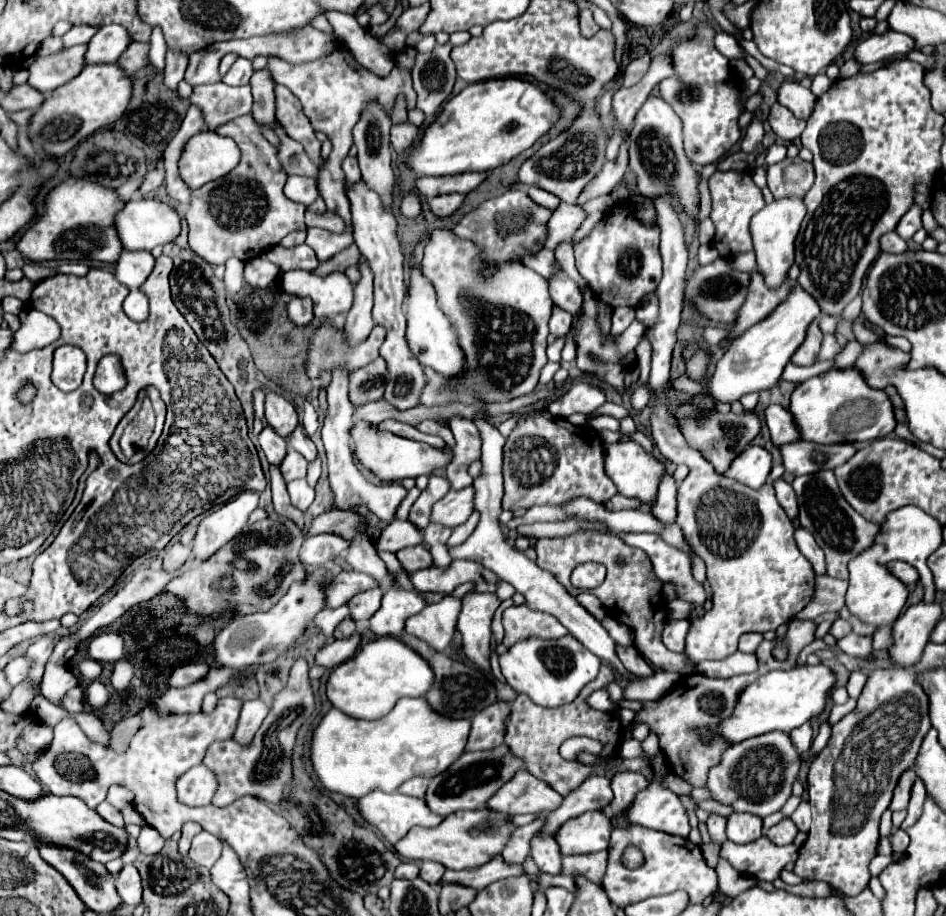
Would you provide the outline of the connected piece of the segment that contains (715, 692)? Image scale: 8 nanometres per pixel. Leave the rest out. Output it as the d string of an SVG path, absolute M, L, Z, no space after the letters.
M792 620L790 628L788 628L788 636L786 636L786 644L790 648L788 660L784 660L784 662L776 660L772 656L774 642L762 640L762 644L756 650L760 666L754 674L732 676L732 678L726 678L726 680L708 678L704 674L688 674L664 698L660 698L656 702L644 702L644 710L640 714L636 714L636 722L646 722L650 726L650 730L658 734L660 746L666 754L670 772L674 772L682 780L690 782L692 786L706 786L708 770L714 768L720 762L720 756L724 754L726 748L730 748L730 742L726 742L726 738L714 738L714 742L702 742L702 738L698 738L698 730L702 730L702 728L704 730L714 730L714 726L718 726L724 718L728 718L734 712L734 706L738 702L738 694L746 686L750 686L750 682L756 682L762 674L772 672L772 670L790 670L790 668L794 668L800 650L814 640L814 632L816 632L814 622Z

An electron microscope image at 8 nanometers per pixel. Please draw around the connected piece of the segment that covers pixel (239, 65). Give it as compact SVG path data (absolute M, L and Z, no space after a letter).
M238 58L234 66L228 70L228 74L222 78L222 82L228 86L242 86L242 84L248 84L252 74L254 74L252 62L246 58Z

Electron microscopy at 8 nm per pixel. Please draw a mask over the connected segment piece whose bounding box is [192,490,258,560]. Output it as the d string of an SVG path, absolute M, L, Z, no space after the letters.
M244 490L234 500L228 500L218 510L206 514L196 532L196 542L192 548L192 556L198 560L210 558L218 548L230 542L242 528L252 510L258 506L258 492Z

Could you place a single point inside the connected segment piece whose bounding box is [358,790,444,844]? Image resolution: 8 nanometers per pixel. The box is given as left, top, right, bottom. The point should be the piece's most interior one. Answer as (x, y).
(392, 814)

